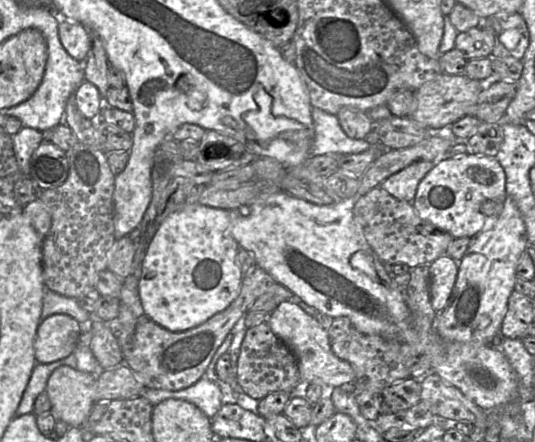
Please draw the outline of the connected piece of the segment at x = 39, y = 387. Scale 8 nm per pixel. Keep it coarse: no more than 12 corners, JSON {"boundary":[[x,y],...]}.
{"boundary":[[76,357],[52,363],[36,363],[16,411],[33,412],[49,377],[62,365],[76,369]]}

